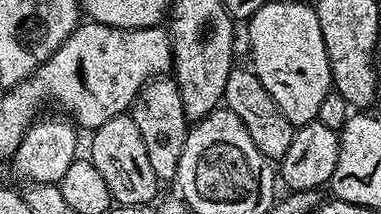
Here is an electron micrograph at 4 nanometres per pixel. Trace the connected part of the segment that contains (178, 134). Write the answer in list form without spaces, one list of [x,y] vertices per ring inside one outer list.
[[[163,76],[145,82],[135,96],[129,108],[129,116],[136,120],[136,128],[140,128],[140,136],[144,140],[144,148],[148,151],[148,160],[160,180],[177,179],[180,168],[180,152],[184,152],[184,140],[188,123],[184,116],[184,100],[180,100],[180,88],[173,77]]]

